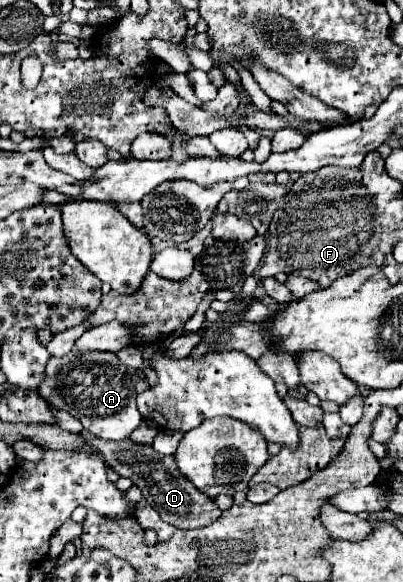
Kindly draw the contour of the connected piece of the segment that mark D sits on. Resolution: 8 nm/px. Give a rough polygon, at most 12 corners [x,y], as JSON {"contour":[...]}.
{"contour":[[89,439],[163,521],[213,523],[221,509],[159,455],[131,439]]}

